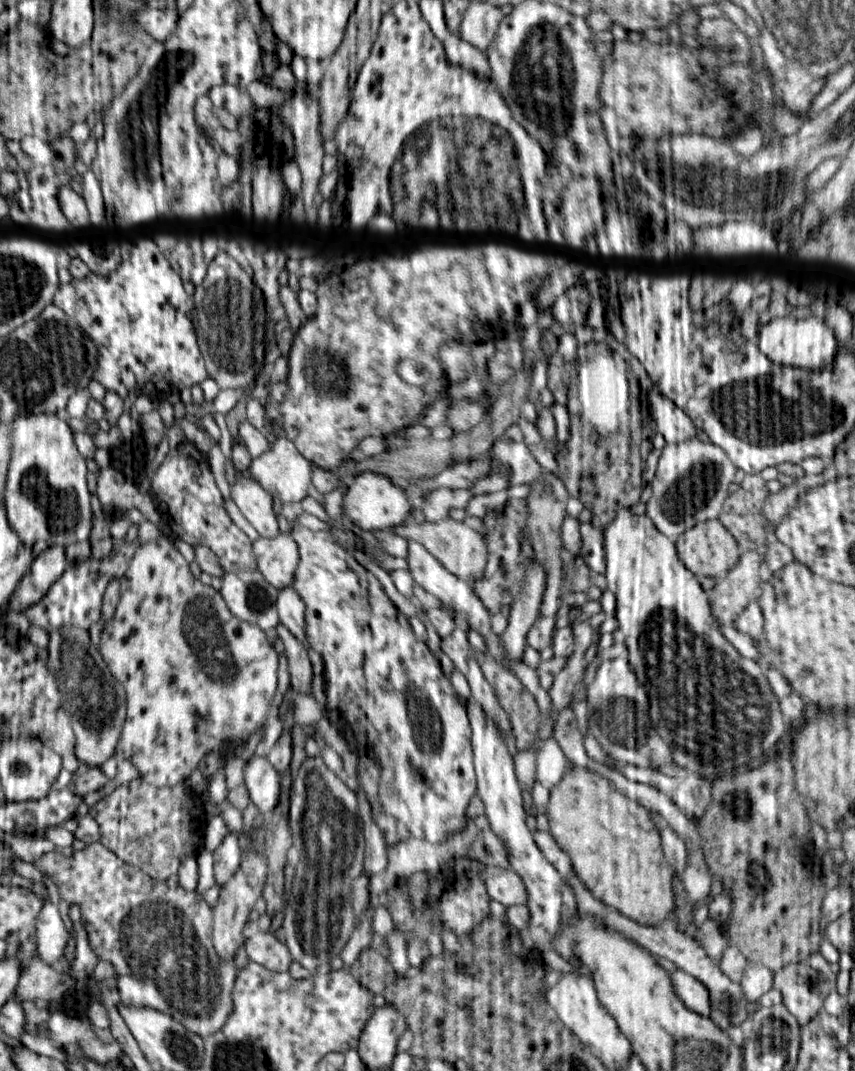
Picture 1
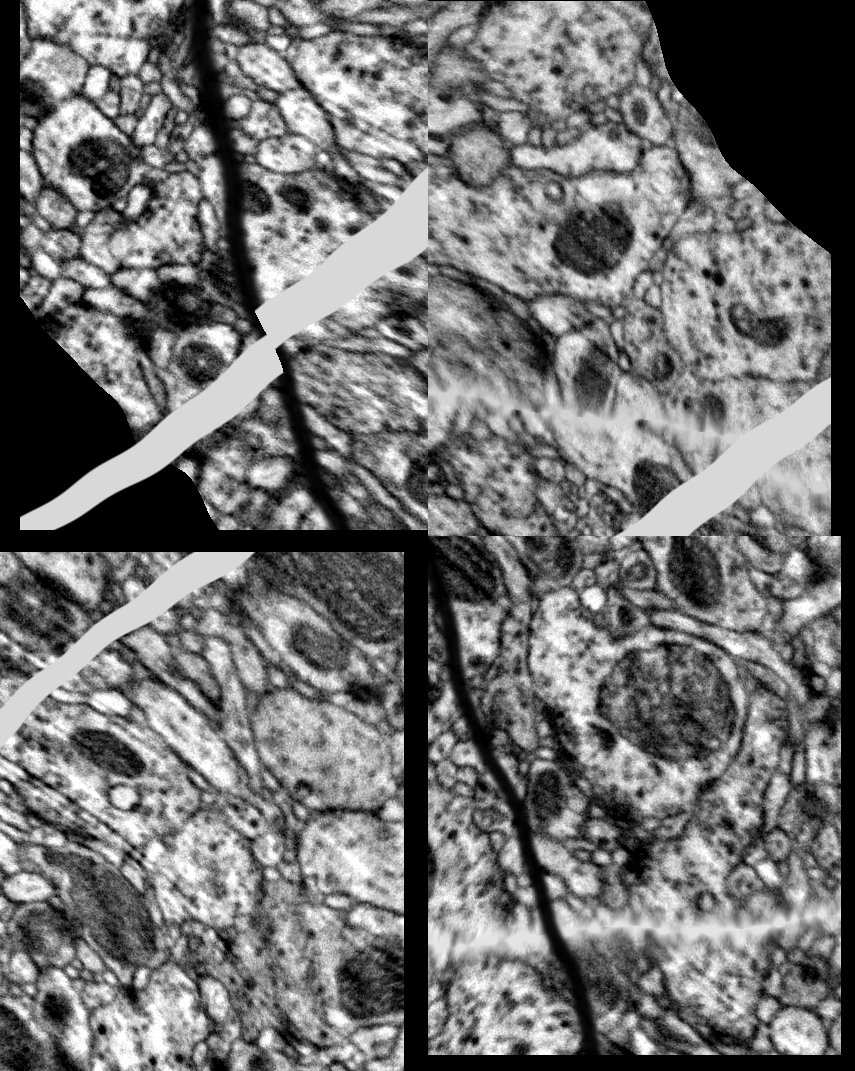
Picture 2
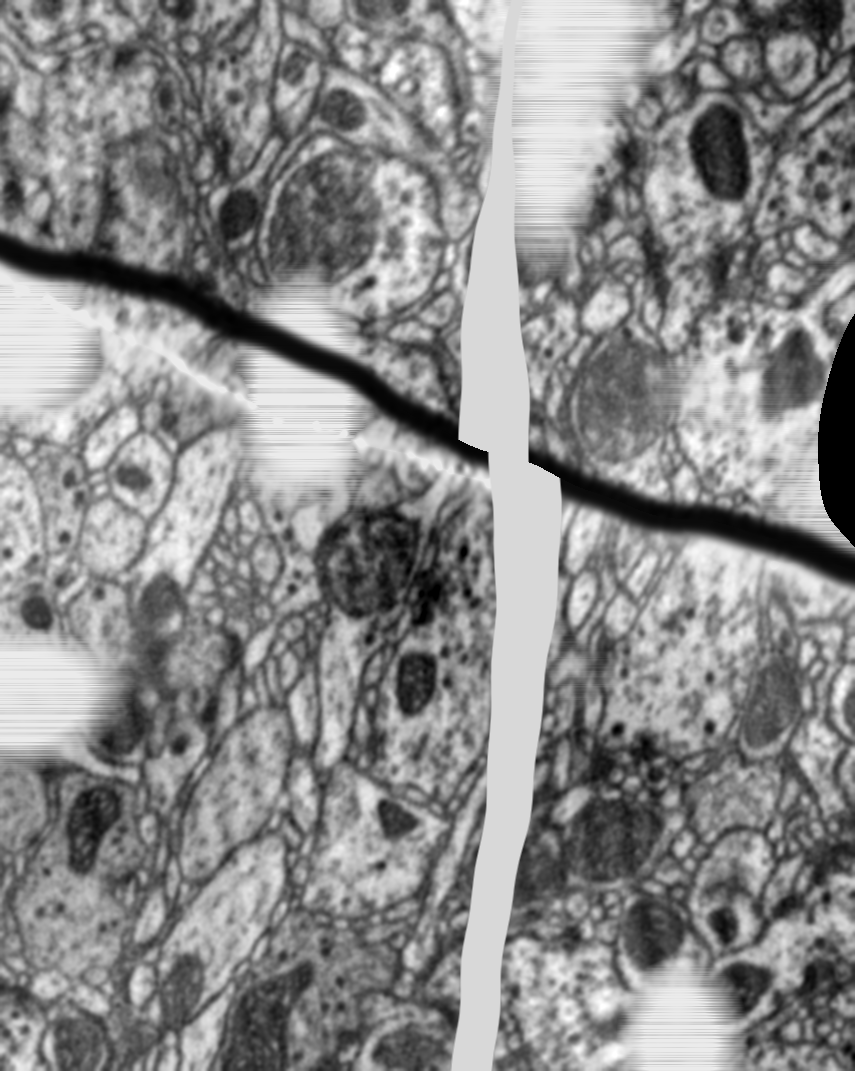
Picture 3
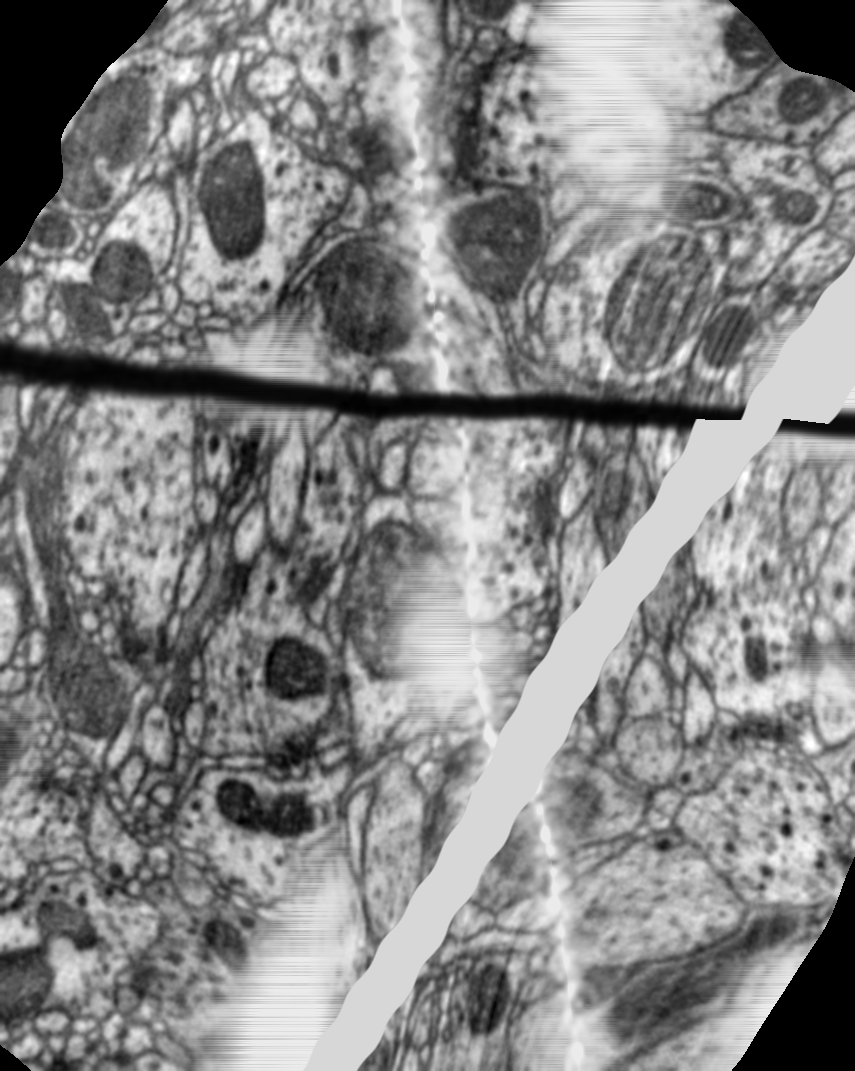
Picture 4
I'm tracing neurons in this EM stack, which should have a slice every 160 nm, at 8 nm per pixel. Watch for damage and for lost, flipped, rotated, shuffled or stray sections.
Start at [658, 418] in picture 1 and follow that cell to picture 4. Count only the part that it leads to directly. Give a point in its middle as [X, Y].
[699, 714]

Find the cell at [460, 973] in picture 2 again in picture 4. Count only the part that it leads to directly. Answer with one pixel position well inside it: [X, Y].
[256, 205]

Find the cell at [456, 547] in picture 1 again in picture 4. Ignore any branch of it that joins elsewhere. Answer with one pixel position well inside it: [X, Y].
[443, 524]

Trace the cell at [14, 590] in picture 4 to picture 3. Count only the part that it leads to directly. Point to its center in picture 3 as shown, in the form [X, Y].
[723, 905]

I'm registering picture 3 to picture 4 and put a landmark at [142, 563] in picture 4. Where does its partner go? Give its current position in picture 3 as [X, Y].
[635, 714]

